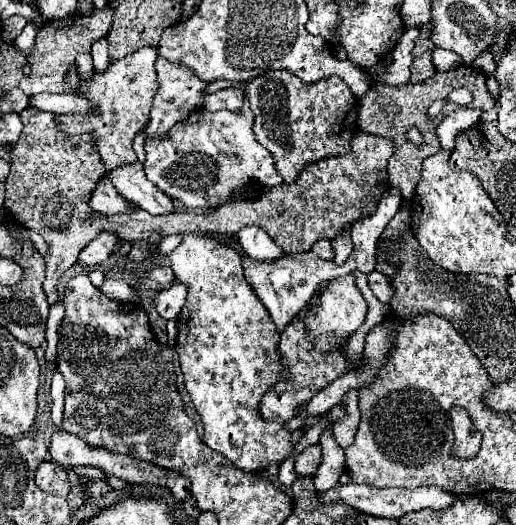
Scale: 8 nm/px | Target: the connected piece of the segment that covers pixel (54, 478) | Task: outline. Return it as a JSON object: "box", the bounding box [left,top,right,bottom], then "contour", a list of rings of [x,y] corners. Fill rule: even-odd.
{"box":[35,462,71,498],"contour":[[[41,462],[35,472],[35,482],[43,492],[63,496],[63,498],[69,494],[71,488],[65,468],[55,462]]]}

